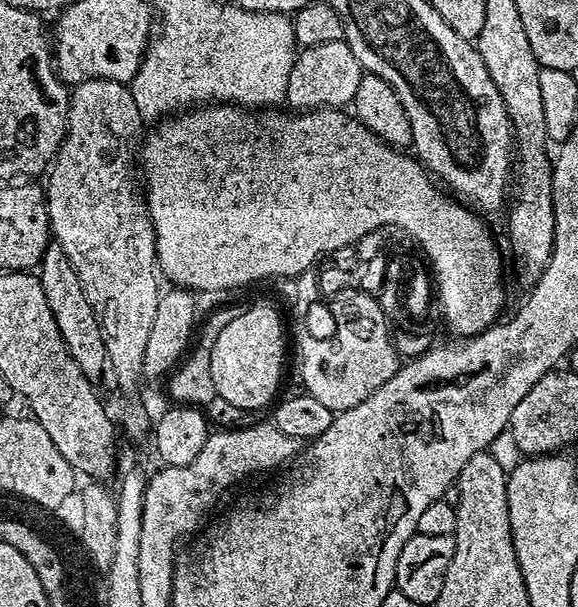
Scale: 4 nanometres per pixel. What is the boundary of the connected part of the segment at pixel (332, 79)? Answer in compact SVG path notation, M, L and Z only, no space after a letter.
M346 39L302 47L295 57L293 71L289 74L286 103L290 103L290 107L295 110L346 107L345 104L350 105L354 101L364 73Z

